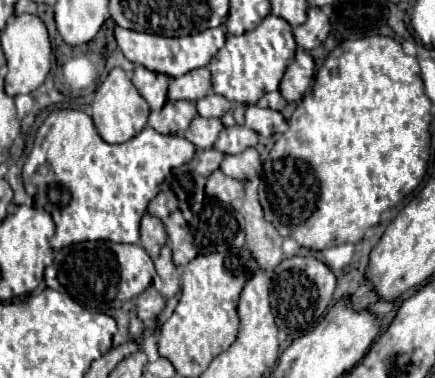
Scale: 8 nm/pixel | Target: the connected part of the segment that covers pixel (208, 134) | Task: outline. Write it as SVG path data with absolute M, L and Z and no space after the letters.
M194 117L192 125L184 131L184 137L188 141L192 141L198 149L210 149L222 129L224 129L224 125L222 125L220 119Z

